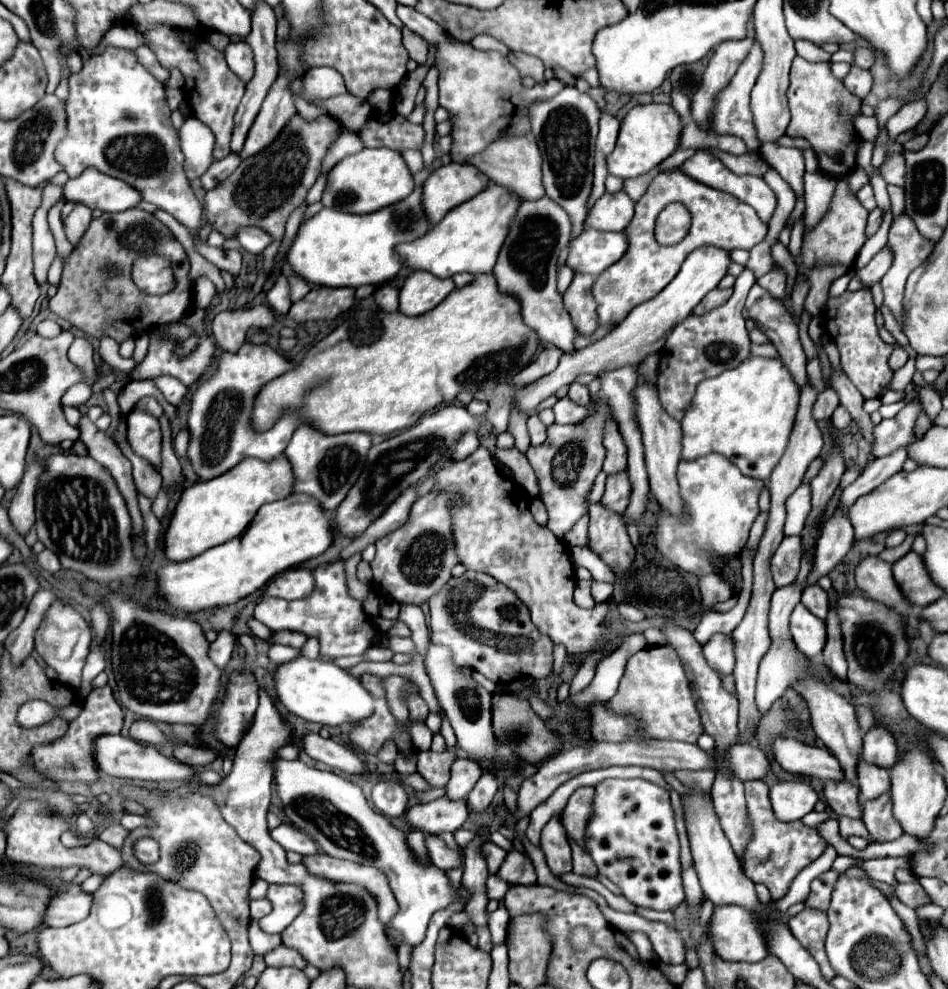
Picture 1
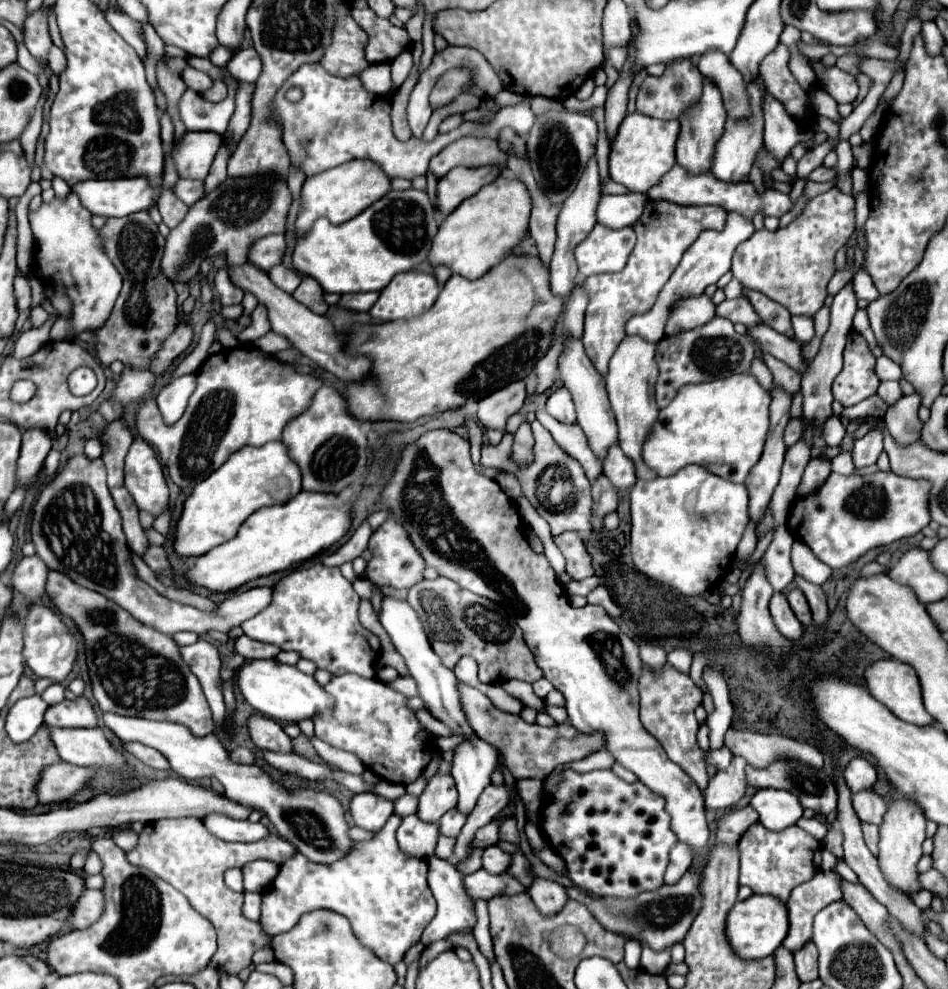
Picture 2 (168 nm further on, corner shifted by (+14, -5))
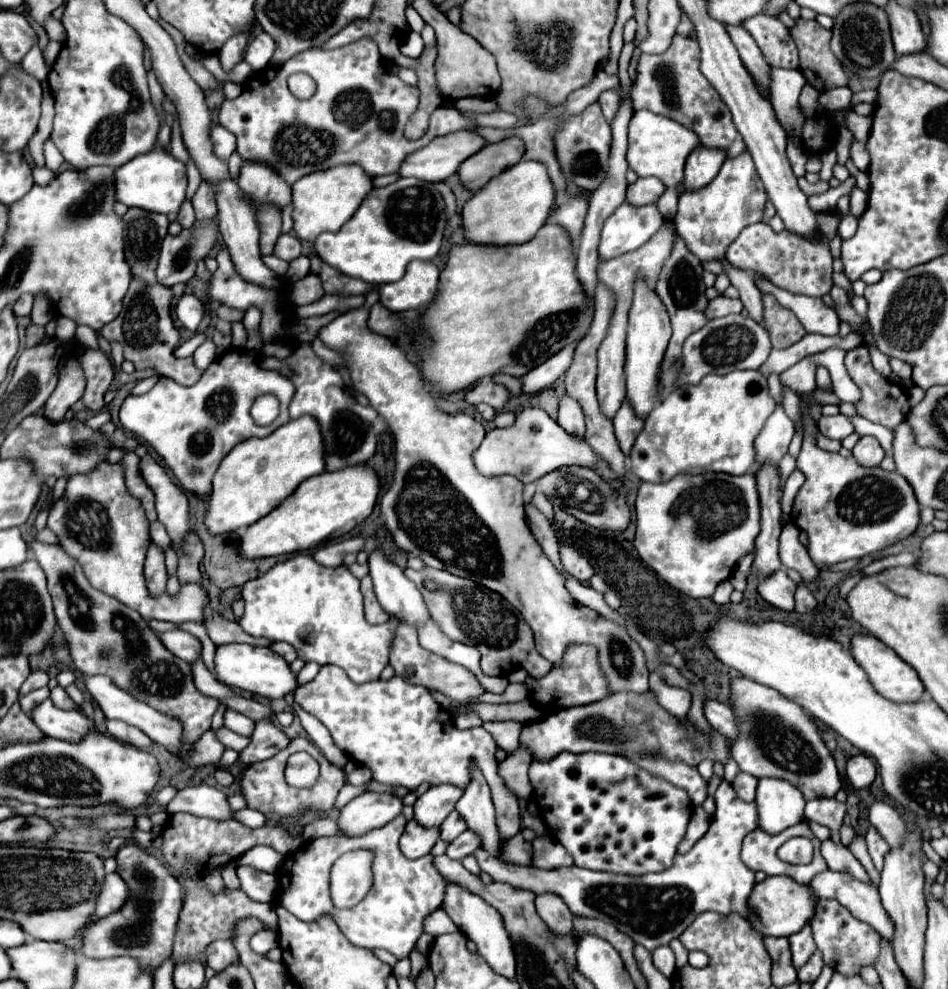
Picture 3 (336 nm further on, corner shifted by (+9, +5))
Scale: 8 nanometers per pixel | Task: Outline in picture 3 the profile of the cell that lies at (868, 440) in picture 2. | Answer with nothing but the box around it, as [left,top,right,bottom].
[853,435,885,467]

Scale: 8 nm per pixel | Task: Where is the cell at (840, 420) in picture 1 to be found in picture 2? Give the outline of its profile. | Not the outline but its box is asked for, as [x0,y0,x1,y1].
[822,417,846,447]

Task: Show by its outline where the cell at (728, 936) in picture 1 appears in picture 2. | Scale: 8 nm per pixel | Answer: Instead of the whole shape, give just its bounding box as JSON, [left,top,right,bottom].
[726,895,786,959]

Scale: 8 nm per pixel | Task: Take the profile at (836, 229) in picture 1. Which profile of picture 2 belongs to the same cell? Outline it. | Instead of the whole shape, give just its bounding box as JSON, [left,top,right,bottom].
[732,187,854,315]

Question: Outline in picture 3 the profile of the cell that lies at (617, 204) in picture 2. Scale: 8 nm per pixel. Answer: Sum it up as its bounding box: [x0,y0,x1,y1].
[627,177,665,207]

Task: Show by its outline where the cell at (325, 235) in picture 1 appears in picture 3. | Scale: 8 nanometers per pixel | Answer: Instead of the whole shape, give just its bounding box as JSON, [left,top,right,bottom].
[315,177,447,285]

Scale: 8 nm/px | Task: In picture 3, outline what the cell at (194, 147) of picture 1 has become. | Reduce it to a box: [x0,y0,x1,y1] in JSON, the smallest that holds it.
[209,123,235,161]

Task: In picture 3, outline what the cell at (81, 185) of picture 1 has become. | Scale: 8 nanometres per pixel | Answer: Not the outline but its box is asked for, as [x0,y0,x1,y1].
[115,145,187,213]

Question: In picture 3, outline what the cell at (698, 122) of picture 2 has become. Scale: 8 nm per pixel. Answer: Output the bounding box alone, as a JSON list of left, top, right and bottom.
[685,145,725,191]

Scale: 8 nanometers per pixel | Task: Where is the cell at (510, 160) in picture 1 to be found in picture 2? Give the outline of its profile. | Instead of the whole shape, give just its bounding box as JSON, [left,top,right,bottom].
[430,137,506,179]

